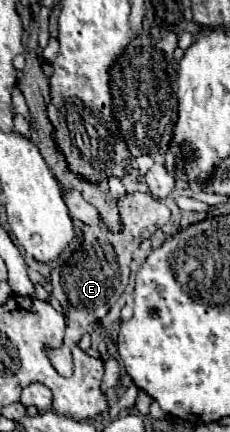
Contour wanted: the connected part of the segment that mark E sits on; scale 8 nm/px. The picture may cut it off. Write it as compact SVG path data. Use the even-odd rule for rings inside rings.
M141 192L127 194L123 200L117 202L117 206L119 206L121 222L125 226L123 232L119 234L109 232L103 220L97 226L83 228L81 248L75 250L73 256L63 266L57 266L51 272L51 286L53 286L51 296L61 302L65 324L67 324L65 348L51 352L51 364L61 376L73 374L71 348L77 346L85 328L105 318L109 308L123 294L129 280L129 262L133 250L137 250L145 238L149 238L157 228L161 228L169 220L169 208L161 200L155 200L151 194L141 194Z

